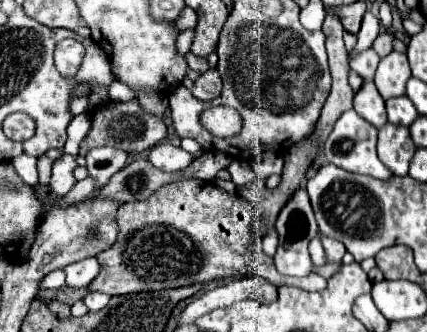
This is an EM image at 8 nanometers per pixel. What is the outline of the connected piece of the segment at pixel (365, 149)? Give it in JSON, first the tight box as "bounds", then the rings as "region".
{"bounds":[324,109,392,181],"region":[[[350,109],[350,111],[342,113],[342,117],[336,121],[336,125],[324,145],[324,155],[330,163],[334,163],[340,169],[386,181],[392,177],[392,173],[376,155],[376,137],[378,137],[378,129],[374,125],[370,125],[368,121],[364,121],[354,109]]]}

